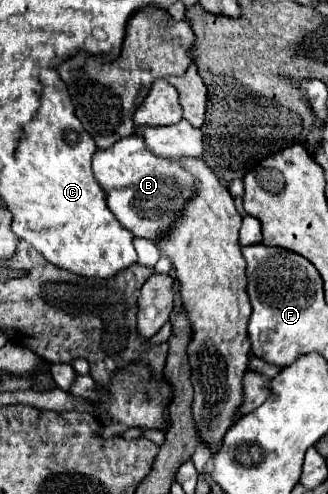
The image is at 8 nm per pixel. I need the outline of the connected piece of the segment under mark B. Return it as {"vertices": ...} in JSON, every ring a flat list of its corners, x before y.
{"vertices":[[130,135,106,151,96,151,92,161,94,177,108,191,108,207,120,223,142,239,160,239,180,217,182,207,194,197,196,177,174,159,156,157,142,137]]}

